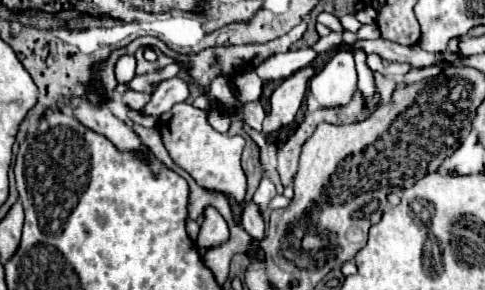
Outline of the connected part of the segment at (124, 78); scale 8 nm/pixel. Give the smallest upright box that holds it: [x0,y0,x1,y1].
[116,56,136,84]

